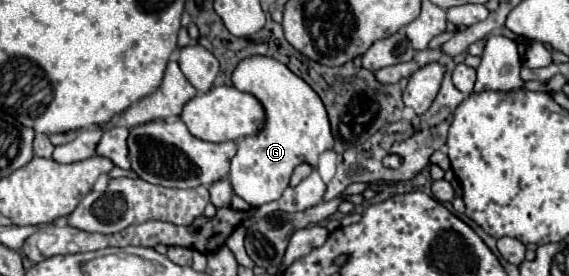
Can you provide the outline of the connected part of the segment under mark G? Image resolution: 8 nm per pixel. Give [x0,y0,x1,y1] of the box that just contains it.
[229,55,333,207]

